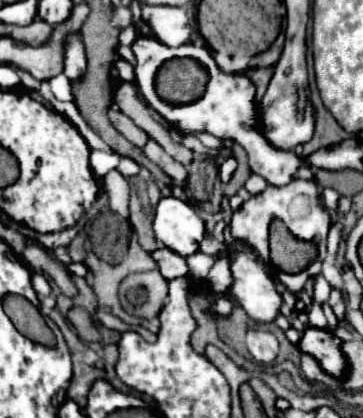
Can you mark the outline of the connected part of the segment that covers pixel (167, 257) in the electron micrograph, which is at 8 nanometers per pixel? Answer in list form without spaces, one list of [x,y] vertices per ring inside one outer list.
[[[158,248],[150,256],[156,260],[158,270],[166,280],[172,280],[178,276],[188,276],[188,266],[186,266],[184,258],[178,256],[176,252],[172,252],[168,248]]]

